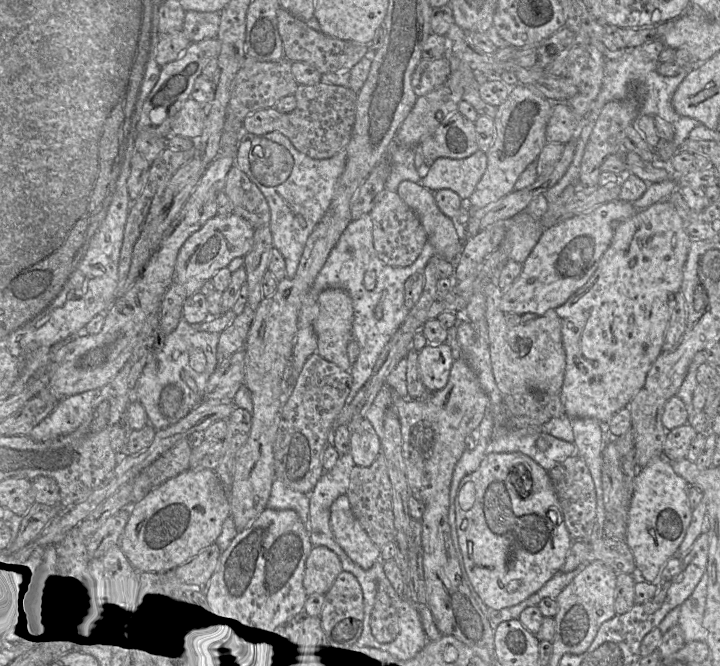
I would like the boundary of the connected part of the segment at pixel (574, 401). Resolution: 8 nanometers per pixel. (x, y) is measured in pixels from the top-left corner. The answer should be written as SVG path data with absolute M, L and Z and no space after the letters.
M663 200L639 210L616 227L610 246L587 283L554 310L561 321L566 355L559 395L567 417L593 418L606 424L615 413L628 406L643 386L652 363L662 352L671 314L669 301L680 291L691 242L684 231L682 218L669 201Z

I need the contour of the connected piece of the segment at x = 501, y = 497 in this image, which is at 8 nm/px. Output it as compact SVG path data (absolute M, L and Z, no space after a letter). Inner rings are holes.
M489 453L482 460L480 466L473 473L466 475L460 484L456 503L456 526L459 548L462 555L463 566L467 574L468 580L473 588L474 593L479 597L485 606L493 610L502 610L513 607L536 593L547 581L549 581L557 573L561 572L561 568L565 563L566 556L572 546L573 540L564 524L563 516L559 506L559 502L553 488L548 471L543 469L529 456L522 453ZM517 466L522 466L528 473L531 480L531 491L524 494L523 482L516 477Z

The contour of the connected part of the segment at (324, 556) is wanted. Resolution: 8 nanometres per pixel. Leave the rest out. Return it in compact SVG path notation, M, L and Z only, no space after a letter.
M314 546L305 564L303 587L306 594L324 595L342 571L337 554L325 546Z

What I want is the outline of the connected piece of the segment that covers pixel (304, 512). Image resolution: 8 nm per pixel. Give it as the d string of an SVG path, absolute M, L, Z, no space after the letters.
M274 479L267 508L273 510L293 510L306 524L309 519L309 496L286 487L280 480Z

